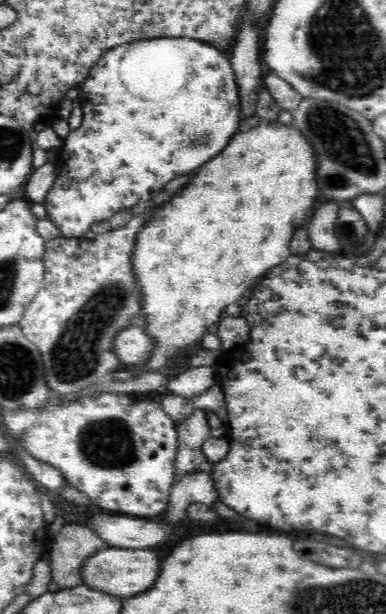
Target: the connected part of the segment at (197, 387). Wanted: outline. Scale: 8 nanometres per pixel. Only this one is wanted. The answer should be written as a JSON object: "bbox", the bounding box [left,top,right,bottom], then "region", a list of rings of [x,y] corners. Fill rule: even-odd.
{"bbox":[167,366,218,398],"region":[[[198,366],[198,368],[192,368],[189,374],[178,374],[174,380],[170,380],[167,384],[167,392],[173,392],[184,398],[194,398],[218,381],[216,375],[214,367]]]}

